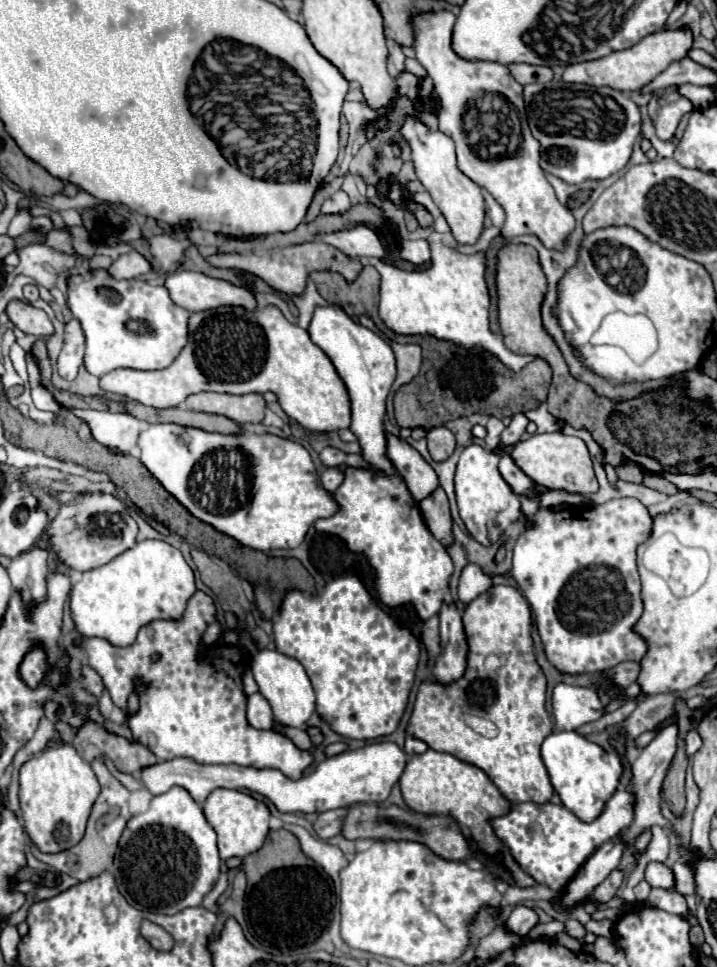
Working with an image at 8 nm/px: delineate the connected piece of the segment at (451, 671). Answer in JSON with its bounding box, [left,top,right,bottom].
[432,603,466,683]

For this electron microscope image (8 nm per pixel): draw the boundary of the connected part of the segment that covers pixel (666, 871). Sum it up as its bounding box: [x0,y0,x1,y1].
[646,863,674,891]

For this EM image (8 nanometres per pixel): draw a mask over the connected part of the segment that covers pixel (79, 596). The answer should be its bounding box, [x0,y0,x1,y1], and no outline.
[70,539,194,647]

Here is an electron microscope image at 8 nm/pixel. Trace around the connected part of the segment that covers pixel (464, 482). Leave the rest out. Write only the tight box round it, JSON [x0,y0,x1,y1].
[456,445,526,545]

